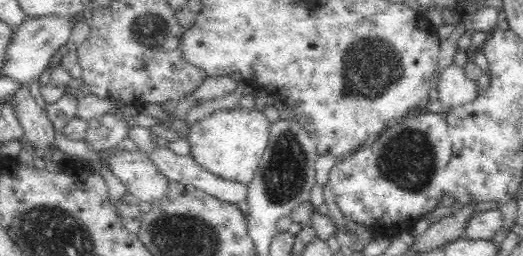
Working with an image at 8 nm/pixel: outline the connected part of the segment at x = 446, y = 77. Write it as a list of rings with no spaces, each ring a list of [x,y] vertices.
[[[454,63],[441,70],[436,87],[445,111],[470,103],[478,88],[476,80],[468,78],[463,67]]]

